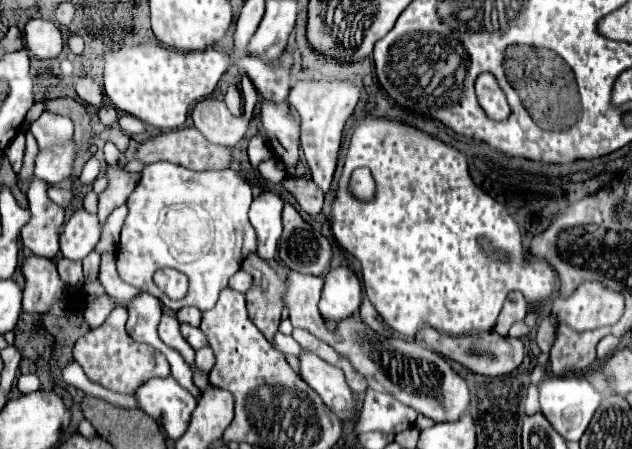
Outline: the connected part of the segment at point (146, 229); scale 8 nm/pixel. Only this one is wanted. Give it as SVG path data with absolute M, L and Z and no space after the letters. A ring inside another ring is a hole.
M155 162L145 166L141 172L139 184L127 198L129 214L125 218L125 224L121 230L121 242L117 248L119 278L131 286L149 290L169 310L177 310L181 306L195 306L199 310L205 310L205 306L213 306L219 298L219 292L227 286L227 280L239 270L243 258L249 252L255 254L257 238L247 216L251 200L253 200L251 186L231 168L193 172L169 162ZM159 268L175 268L189 278L189 292L183 300L167 298L153 284L153 274Z

